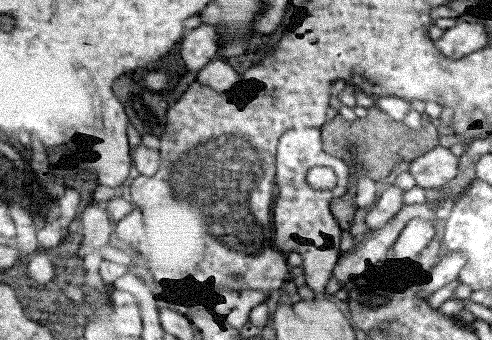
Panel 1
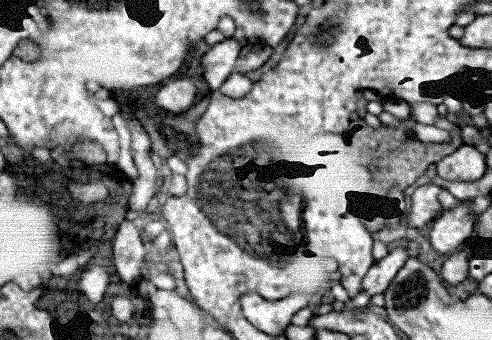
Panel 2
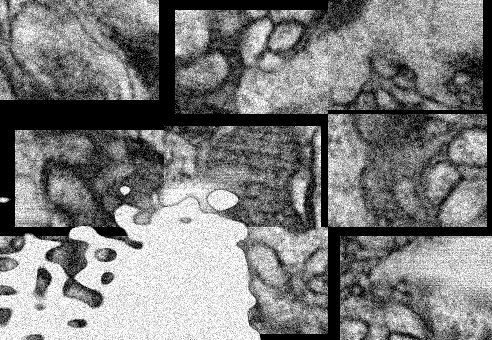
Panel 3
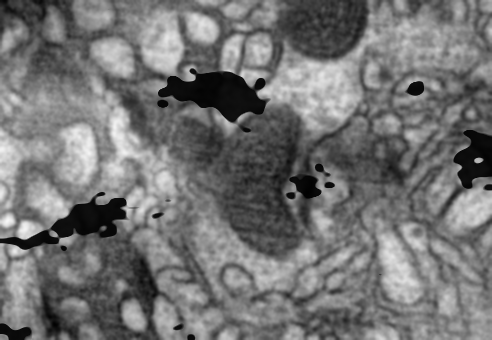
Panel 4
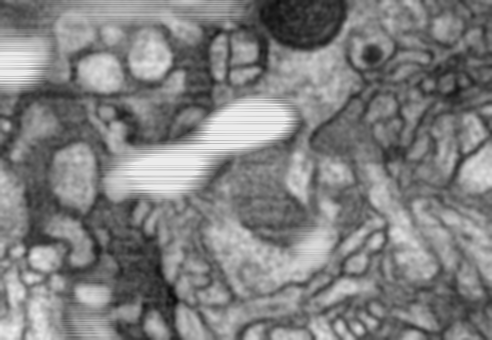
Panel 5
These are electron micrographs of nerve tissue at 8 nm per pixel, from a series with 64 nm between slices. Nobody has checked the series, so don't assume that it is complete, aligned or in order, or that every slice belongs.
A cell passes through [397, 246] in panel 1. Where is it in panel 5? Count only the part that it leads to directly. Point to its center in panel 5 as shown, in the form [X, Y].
[479, 173]

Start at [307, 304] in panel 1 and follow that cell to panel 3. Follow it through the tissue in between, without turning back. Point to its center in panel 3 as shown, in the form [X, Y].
[397, 318]

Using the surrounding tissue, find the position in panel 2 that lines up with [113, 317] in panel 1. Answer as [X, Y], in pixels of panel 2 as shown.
[151, 337]

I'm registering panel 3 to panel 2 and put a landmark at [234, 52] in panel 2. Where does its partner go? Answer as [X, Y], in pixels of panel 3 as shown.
[268, 29]

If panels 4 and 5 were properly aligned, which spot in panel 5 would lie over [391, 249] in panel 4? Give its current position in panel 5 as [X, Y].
[403, 226]

